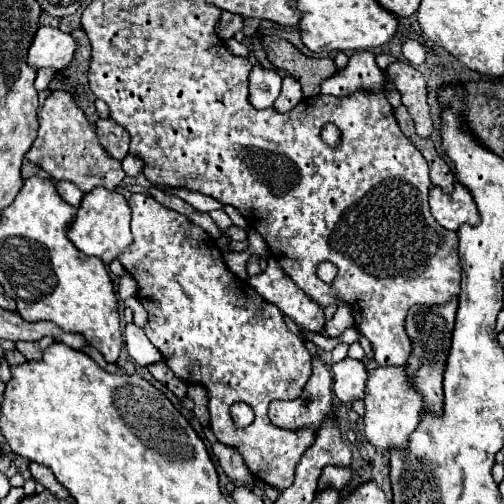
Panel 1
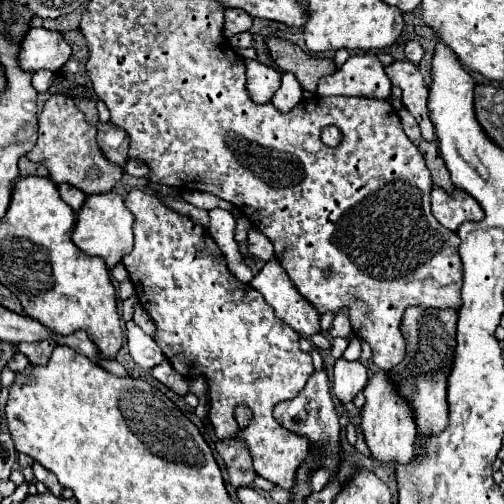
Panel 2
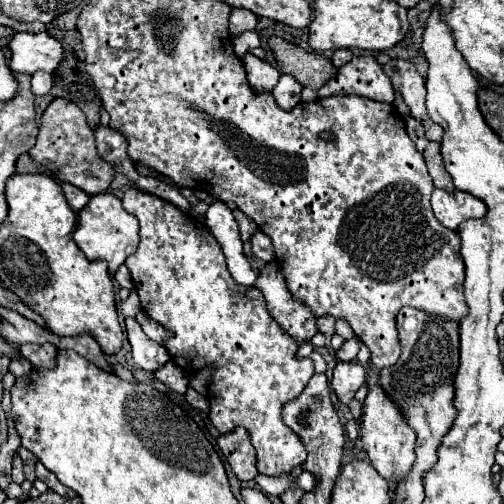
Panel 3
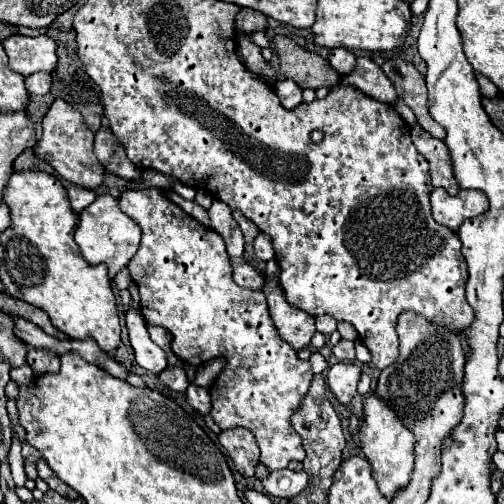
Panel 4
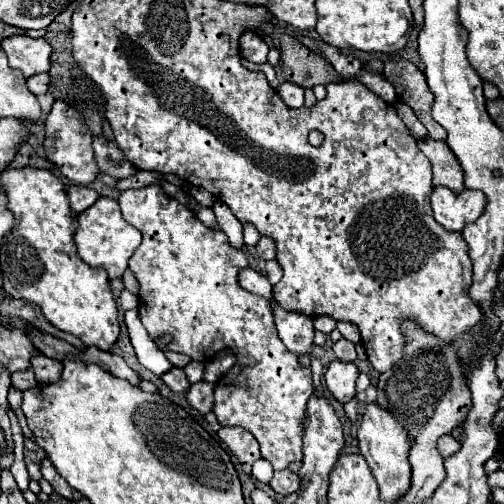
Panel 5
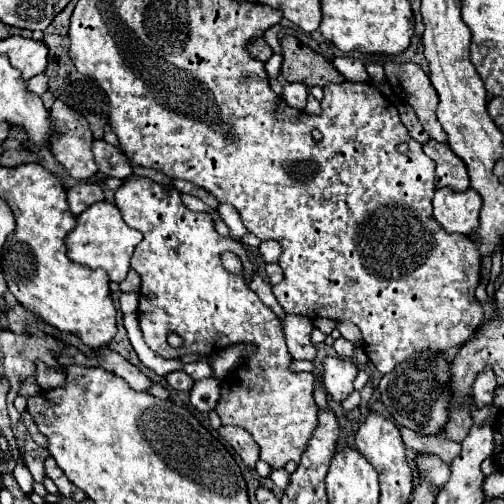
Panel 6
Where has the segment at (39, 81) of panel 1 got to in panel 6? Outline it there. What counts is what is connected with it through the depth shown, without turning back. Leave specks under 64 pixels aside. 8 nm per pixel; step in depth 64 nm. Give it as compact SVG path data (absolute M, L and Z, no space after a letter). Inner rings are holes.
M38 74L38 76L30 78L28 80L28 90L38 94L38 96L42 96L48 90L48 78L46 78L46 74Z

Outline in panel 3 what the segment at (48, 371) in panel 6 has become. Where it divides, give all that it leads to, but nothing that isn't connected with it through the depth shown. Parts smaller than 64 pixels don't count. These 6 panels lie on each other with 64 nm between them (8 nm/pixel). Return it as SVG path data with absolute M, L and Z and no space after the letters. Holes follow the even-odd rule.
M22 344L20 354L30 360L34 368L52 368L56 358L56 346L54 344Z

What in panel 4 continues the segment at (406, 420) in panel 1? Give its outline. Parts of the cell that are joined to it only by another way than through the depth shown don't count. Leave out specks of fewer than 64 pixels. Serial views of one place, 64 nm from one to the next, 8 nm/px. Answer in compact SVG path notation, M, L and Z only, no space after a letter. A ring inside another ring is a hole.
M372 394L364 400L364 416L360 422L360 444L362 450L368 458L368 462L372 464L374 470L374 478L378 482L378 488L384 496L392 496L396 490L400 490L402 486L408 484L412 468L414 468L414 442L416 438L412 436L412 432L408 428L404 428L402 420L392 412L392 408L388 408L388 404L384 404L380 400L380 396Z

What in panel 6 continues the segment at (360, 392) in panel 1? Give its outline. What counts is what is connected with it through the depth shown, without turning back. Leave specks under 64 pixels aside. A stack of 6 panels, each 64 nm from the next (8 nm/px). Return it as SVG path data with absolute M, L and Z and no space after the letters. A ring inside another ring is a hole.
M324 358L324 374L322 384L326 392L336 400L344 402L354 392L354 378L358 374L358 368L352 360L344 358Z

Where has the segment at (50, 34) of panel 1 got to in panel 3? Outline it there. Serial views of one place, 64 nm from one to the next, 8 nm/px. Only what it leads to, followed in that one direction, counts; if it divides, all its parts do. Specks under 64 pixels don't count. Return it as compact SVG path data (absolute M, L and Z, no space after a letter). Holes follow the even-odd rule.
M46 30L38 34L18 32L8 46L12 48L10 68L24 74L34 74L38 70L54 72L64 58L62 44Z

